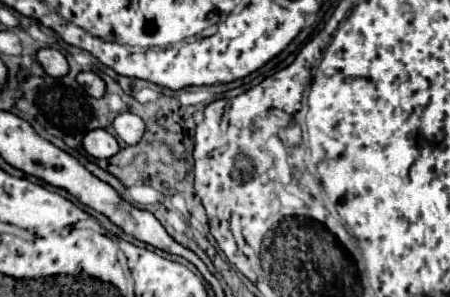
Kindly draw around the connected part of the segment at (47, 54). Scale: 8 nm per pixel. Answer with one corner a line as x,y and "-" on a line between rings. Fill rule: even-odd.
40,49
36,57
50,77
64,77
70,71
66,57
56,49

